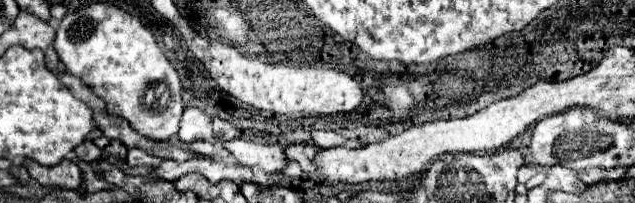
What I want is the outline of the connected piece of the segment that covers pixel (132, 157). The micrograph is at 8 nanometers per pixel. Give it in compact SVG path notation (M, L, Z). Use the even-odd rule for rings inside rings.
M131 149L127 153L127 163L133 165L133 167L135 165L159 165L161 159L151 155L151 153L147 153L147 151L143 151L143 149Z

